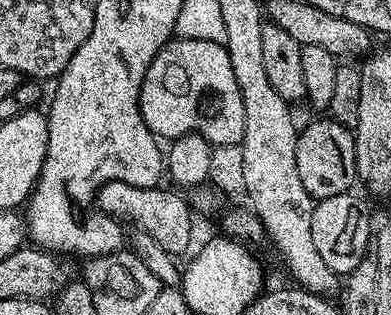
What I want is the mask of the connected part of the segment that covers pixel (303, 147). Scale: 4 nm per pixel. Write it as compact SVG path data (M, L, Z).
M332 117L318 118L321 118L318 122L300 127L295 148L295 168L299 168L299 180L303 180L303 188L307 188L314 200L348 194L358 181L354 131L334 122Z

